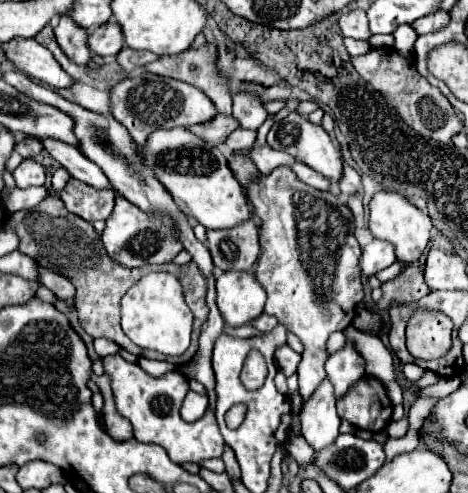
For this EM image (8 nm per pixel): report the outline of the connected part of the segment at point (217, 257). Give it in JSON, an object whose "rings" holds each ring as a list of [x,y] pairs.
{"rings":[[[246,220],[230,230],[208,230],[206,246],[218,270],[252,270],[260,252],[258,226],[252,220]]]}

